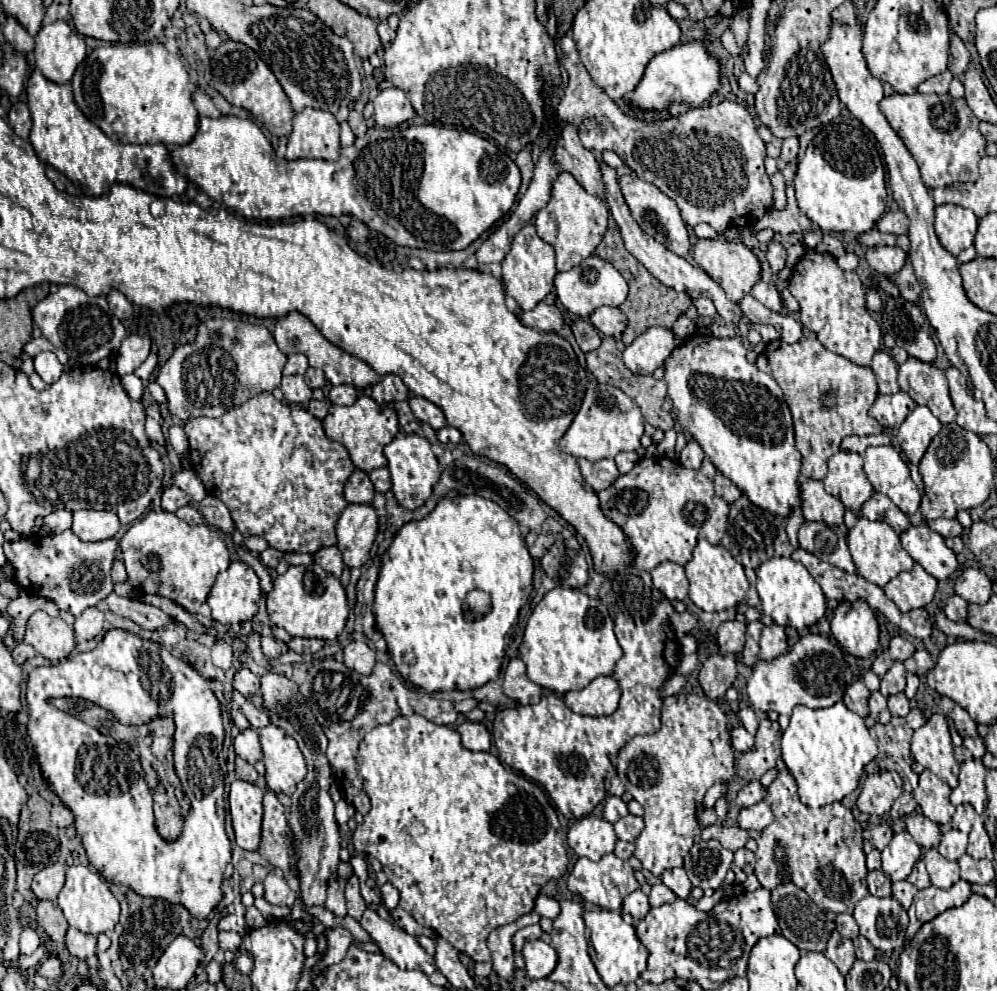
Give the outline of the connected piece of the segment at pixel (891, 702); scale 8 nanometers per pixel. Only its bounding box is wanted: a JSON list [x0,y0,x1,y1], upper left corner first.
[888,692,910,716]

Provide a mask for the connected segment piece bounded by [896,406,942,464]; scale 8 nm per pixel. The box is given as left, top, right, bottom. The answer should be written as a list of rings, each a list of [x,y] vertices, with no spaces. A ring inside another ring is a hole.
[[[916,406],[914,412],[902,422],[896,442],[912,464],[920,462],[930,440],[940,432],[940,426],[940,420],[926,406]]]

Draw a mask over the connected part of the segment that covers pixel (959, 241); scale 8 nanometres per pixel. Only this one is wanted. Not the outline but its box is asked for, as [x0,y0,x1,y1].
[934,204,978,256]

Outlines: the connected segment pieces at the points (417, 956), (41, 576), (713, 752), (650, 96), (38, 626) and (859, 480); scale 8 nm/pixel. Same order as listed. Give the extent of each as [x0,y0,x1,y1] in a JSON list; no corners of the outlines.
[[362,908,434,970],[6,528,116,616],[616,694,738,878],[630,42,720,110],[24,612,74,662],[824,452,874,514]]

